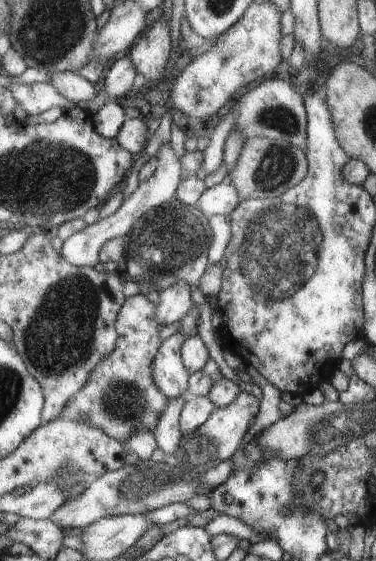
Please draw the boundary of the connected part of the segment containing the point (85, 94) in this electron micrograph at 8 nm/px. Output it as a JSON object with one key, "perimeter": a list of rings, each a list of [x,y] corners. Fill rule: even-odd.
{"perimeter":[[[78,72],[55,73],[48,83],[51,83],[60,95],[76,105],[82,105],[82,103],[94,99],[97,94],[94,82],[88,81],[88,79],[80,76]]]}

